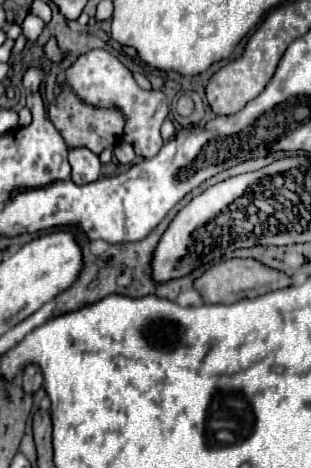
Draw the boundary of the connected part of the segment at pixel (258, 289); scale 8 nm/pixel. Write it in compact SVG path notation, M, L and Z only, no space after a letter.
M229 259L223 261L211 269L207 269L197 281L195 289L203 295L205 303L235 303L239 299L247 297L259 297L269 291L277 291L283 287L289 287L293 281L283 271L273 271L271 267L265 267L257 259Z

